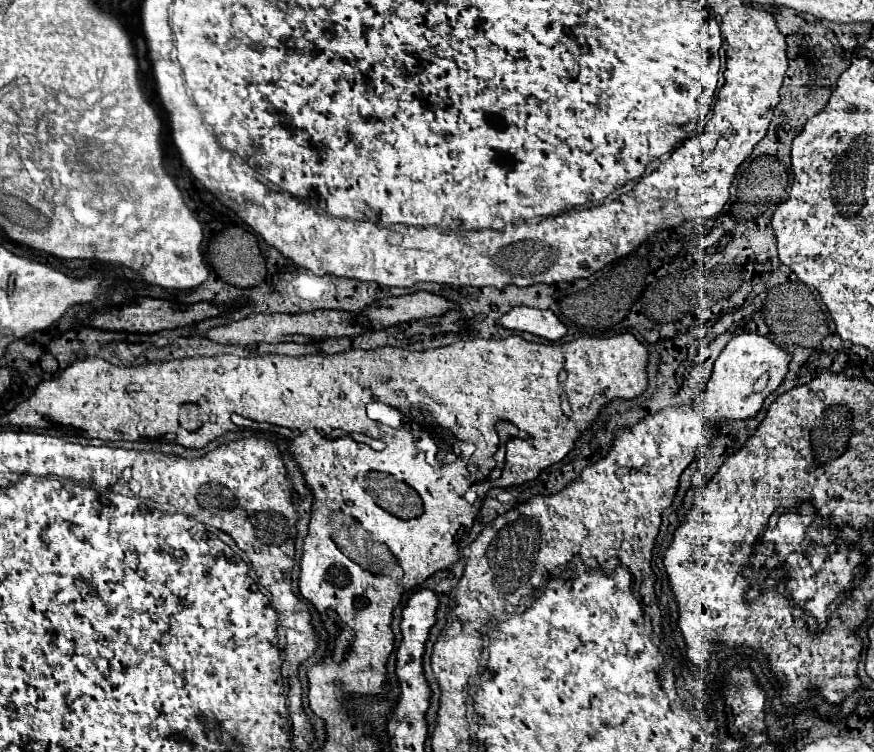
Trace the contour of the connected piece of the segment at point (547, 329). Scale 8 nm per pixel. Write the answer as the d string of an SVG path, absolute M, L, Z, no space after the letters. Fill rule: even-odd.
M528 306L512 308L508 314L500 318L502 328L530 332L548 340L558 340L566 334L566 326L554 316L552 310L538 310Z

